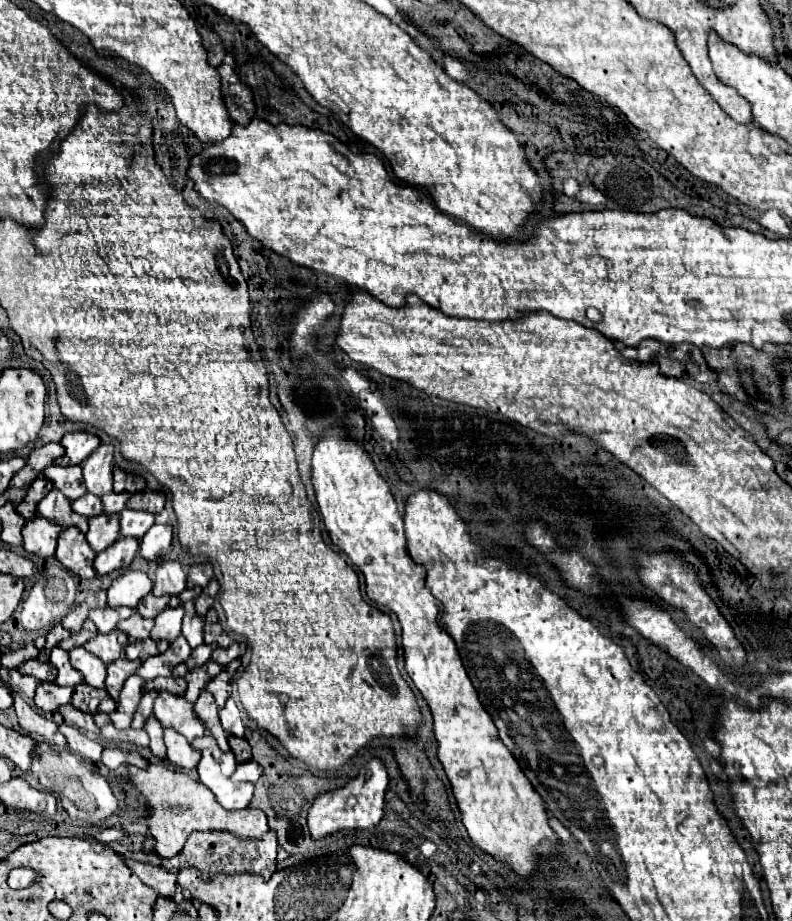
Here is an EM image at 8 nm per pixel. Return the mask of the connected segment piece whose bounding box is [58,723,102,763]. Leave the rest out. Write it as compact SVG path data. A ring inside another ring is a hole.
M62 723L58 729L60 729L60 733L64 733L70 751L74 751L74 753L78 753L78 755L82 755L82 757L86 757L94 763L100 761L100 755L102 755L102 745L100 743L96 743L94 739L82 735L76 727L70 727L66 723Z

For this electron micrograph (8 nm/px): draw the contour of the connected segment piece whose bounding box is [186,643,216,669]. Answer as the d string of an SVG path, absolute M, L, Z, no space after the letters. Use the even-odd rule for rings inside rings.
M202 643L200 647L192 649L192 655L186 659L188 669L196 669L196 667L204 665L204 663L210 659L210 655L212 655L214 649L216 649L216 647L214 647L214 645L208 645L208 643Z

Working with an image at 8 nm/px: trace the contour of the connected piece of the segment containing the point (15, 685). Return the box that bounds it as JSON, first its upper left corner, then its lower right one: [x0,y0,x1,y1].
[10,669,38,701]

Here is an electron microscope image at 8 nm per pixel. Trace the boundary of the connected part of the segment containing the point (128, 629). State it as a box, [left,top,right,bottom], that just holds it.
[118,615,152,641]

